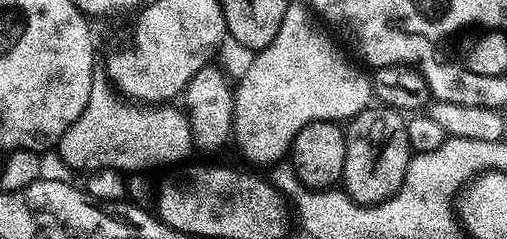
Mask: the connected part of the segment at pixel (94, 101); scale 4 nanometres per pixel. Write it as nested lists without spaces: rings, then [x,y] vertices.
[[[94,72],[87,107],[83,107],[83,115],[79,115],[79,119],[75,119],[71,128],[61,136],[55,146],[56,152],[70,170],[85,169],[86,174],[97,169],[153,171],[156,165],[176,166],[188,162],[192,158],[189,156],[195,153],[193,132],[188,116],[180,108],[173,108],[177,107],[137,108],[124,103],[115,96],[115,90],[104,72]]]

